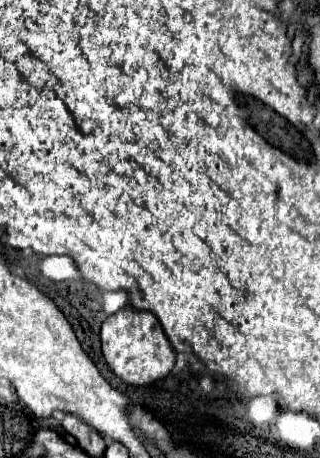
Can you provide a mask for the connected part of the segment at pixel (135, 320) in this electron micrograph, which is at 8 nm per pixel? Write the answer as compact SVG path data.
M124 306L122 310L104 320L100 338L106 364L122 382L130 386L148 386L168 376L170 370L174 368L176 352L170 346L170 340L166 338L158 318L154 318L154 314L150 312L132 310L130 306Z

